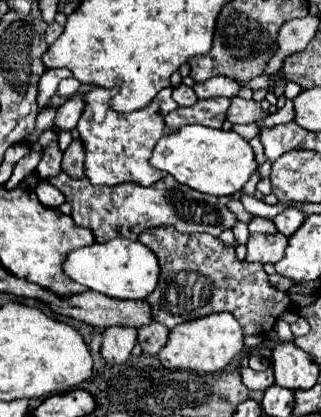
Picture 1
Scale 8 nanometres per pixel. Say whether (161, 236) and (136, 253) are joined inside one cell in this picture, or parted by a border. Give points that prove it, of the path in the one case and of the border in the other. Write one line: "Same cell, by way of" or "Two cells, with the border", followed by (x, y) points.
Two cells, with the border (138, 240), (155, 253), (160, 266), (159, 283), (155, 291), (151, 292), (151, 295), (148, 295), (146, 300)

